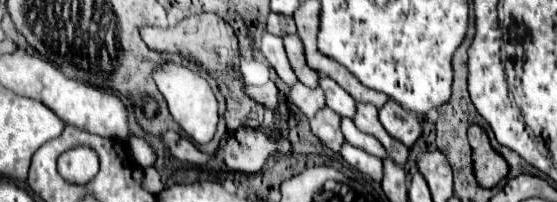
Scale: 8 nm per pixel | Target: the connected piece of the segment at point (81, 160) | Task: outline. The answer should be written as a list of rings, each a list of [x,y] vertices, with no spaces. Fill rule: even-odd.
[[[85,146],[73,148],[73,150],[59,156],[57,170],[71,184],[87,184],[97,174],[95,152]]]

